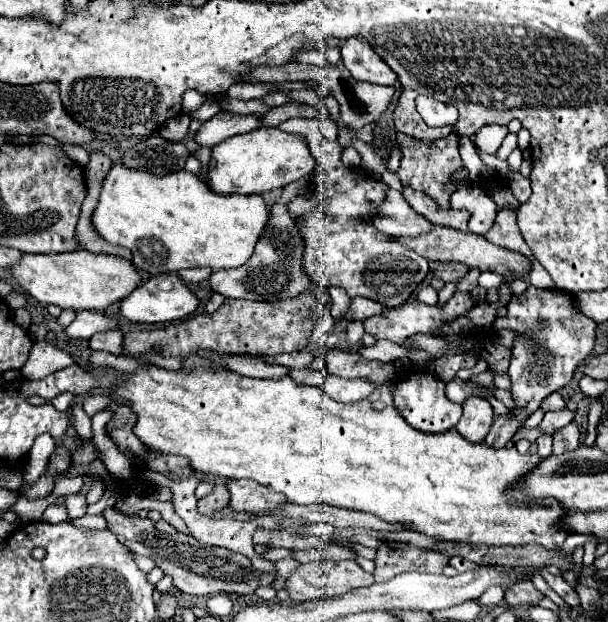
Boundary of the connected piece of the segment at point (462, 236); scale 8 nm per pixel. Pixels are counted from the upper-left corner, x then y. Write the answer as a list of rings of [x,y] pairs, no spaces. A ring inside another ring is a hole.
[[[435,227],[429,235],[421,235],[421,239],[401,239],[401,243],[407,243],[409,249],[417,251],[425,259],[459,261],[459,263],[465,263],[469,267],[477,267],[481,271],[493,271],[493,273],[501,275],[505,281],[513,281],[513,279],[529,281],[529,273],[531,273],[531,265],[533,265],[531,259],[521,255],[521,253],[513,253],[513,251],[505,251],[501,247],[493,247],[493,243],[489,243],[483,235],[449,231],[447,227]]]

